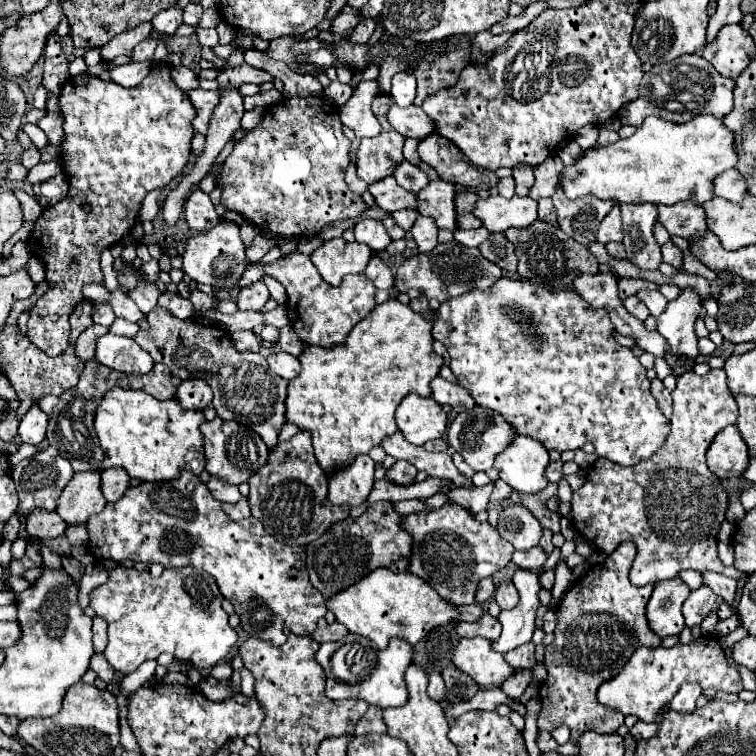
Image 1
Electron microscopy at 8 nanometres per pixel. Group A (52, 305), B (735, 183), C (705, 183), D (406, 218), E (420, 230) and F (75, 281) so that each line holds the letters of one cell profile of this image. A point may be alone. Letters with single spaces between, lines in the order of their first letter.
A F
B
C
D
E

